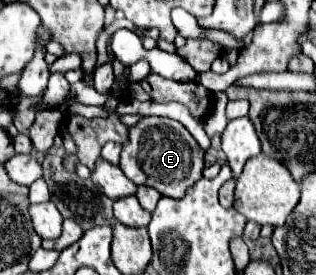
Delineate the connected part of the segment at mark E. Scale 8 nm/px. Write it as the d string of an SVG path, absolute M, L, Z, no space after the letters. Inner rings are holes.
M147 116L137 126L133 126L129 130L129 142L123 146L119 166L131 182L151 186L151 188L155 188L157 192L161 192L163 196L169 196L169 198L183 198L187 188L193 186L203 174L203 150L199 148L195 138L189 134L189 130L181 122L171 120L171 118Z

